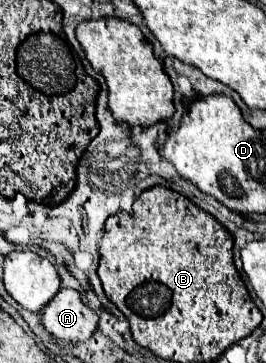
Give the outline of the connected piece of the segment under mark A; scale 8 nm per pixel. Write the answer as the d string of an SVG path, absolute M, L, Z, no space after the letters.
M60 289L58 295L42 309L42 325L56 339L80 343L96 331L98 315L80 301L78 291Z

